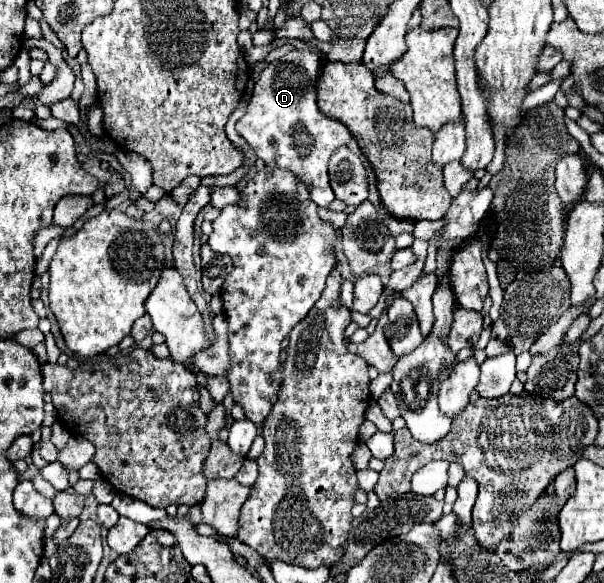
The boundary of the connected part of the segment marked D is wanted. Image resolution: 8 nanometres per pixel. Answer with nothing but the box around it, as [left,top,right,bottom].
[236,50,352,208]

